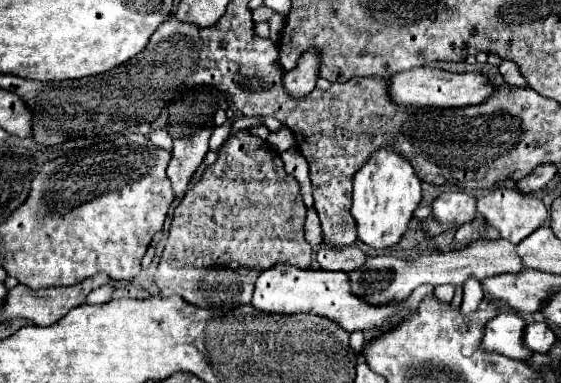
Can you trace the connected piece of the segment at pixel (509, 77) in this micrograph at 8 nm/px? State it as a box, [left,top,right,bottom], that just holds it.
[499,61,527,87]

